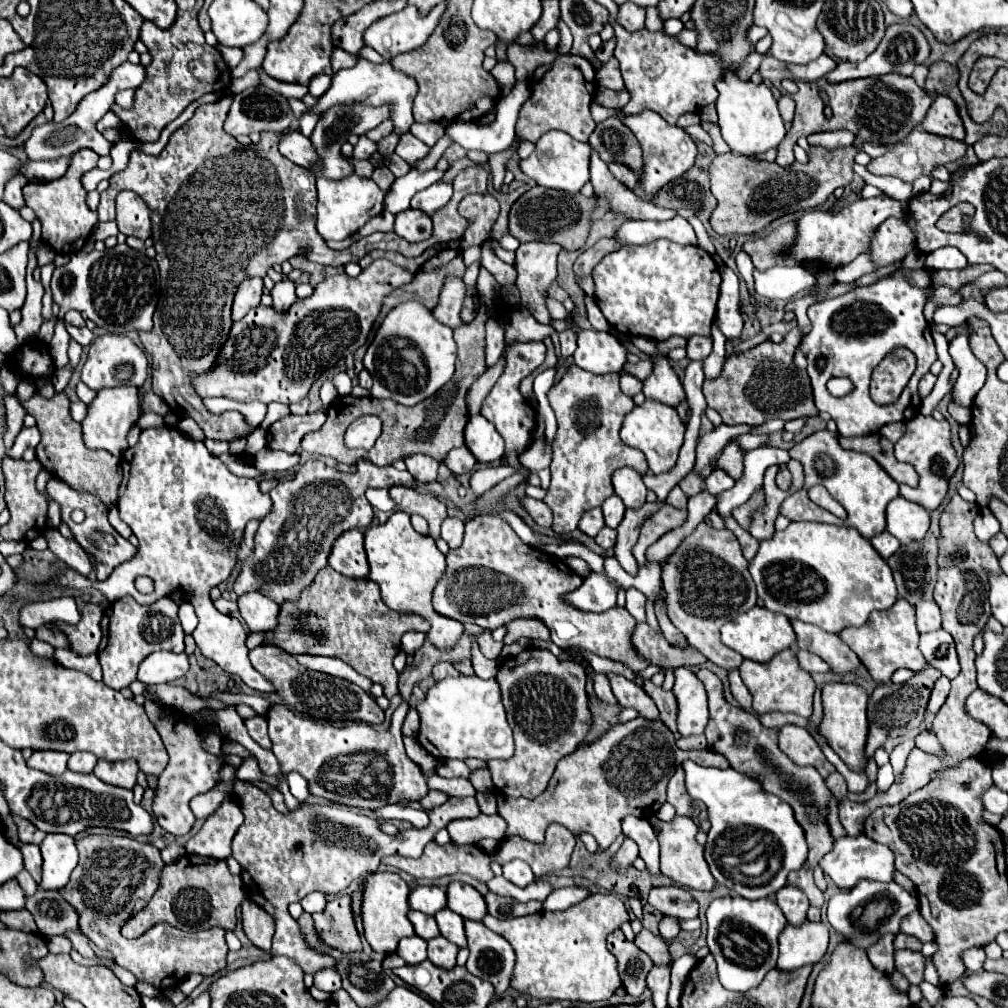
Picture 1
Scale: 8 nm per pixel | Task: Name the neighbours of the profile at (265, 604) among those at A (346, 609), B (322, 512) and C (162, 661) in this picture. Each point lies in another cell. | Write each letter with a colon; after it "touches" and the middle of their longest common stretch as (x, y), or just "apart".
A: touches (268, 631)
B: touches (262, 595)
C: apart

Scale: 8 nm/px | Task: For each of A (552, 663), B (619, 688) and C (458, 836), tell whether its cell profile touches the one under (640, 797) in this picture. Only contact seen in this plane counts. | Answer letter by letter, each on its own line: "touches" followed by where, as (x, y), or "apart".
A: touches (546, 786)
B: touches (647, 719)
C: touches (505, 822)

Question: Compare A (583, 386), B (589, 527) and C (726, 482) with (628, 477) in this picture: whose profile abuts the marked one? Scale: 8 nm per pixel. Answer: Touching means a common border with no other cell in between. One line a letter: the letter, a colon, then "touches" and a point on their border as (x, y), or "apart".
A: touches (624, 467)
B: apart
C: apart

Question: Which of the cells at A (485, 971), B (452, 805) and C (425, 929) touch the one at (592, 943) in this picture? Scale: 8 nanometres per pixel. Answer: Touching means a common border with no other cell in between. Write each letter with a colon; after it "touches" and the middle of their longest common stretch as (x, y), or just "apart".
A: touches (510, 945)
B: apart
C: apart

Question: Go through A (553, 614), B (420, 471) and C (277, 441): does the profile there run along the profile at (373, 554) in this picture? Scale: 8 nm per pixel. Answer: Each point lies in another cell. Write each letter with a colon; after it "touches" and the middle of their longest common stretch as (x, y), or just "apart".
A: touches (431, 598)
B: apart
C: apart

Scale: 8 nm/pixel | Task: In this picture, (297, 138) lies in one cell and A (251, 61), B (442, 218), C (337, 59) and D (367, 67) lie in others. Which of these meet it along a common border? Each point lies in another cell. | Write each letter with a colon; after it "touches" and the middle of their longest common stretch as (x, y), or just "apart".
A: apart
B: touches (287, 157)
C: apart
D: touches (302, 132)

